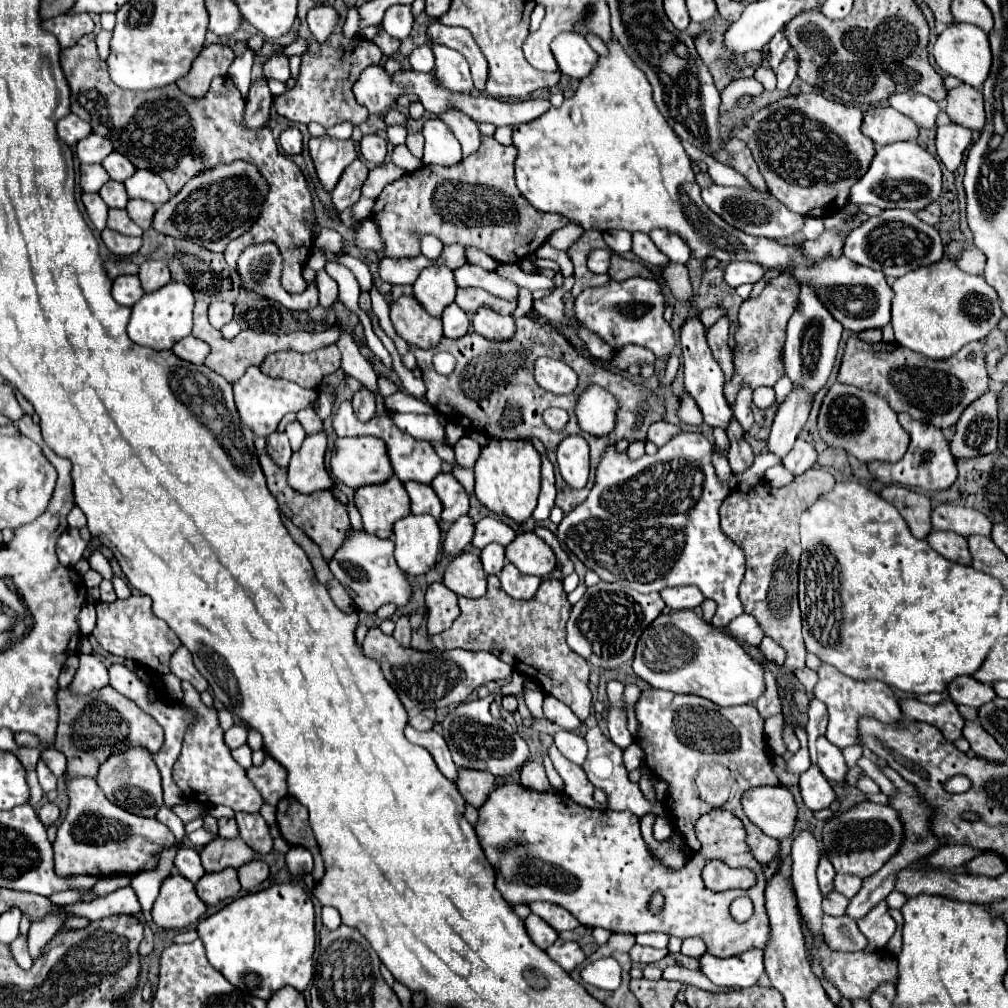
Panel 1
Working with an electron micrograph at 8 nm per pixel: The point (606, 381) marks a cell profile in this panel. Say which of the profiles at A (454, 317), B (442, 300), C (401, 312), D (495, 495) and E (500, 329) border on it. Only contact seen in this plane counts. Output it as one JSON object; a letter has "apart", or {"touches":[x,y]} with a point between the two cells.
{"A":{"touches":[455,338]},"B":"apart","C":{"touches":[427,349]},"D":{"touches":[507,437]},"E":{"touches":[498,341]}}

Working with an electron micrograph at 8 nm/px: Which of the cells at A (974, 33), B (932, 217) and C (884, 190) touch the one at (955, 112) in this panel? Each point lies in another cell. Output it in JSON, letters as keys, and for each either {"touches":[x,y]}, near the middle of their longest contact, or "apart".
{"A":{"touches":[971,86]},"B":"apart","C":"apart"}

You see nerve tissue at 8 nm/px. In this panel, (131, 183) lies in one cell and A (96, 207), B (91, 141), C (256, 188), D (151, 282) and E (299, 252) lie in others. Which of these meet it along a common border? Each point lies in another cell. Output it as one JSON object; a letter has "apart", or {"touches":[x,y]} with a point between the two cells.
{"A":"apart","B":"apart","C":{"touches":[164,202]},"D":"apart","E":{"touches":[158,175]}}

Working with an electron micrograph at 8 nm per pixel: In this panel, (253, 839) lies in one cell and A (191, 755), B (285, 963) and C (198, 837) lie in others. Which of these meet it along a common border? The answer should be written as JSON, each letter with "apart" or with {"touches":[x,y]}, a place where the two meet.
{"A":{"touches":[246,811]},"B":"apart","C":"apart"}

